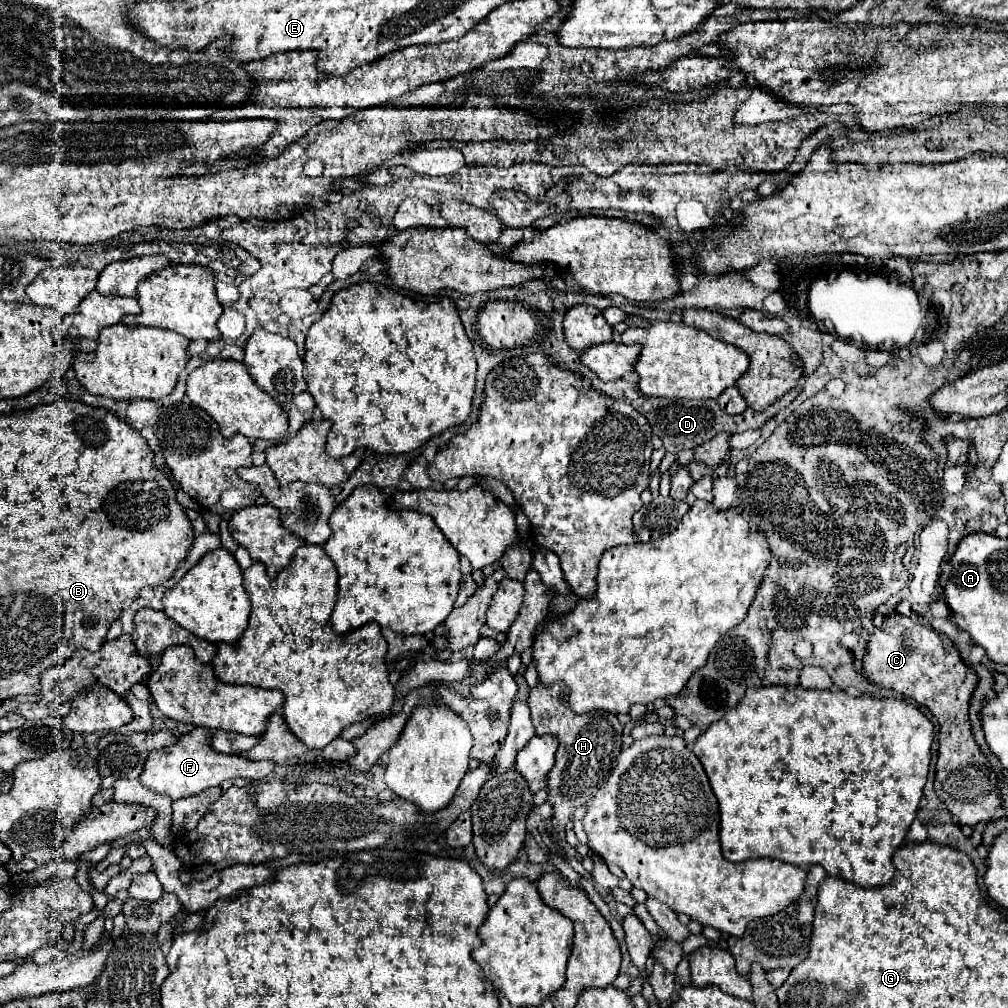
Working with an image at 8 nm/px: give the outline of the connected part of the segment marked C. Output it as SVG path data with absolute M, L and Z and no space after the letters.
M914 615L886 617L882 627L878 627L868 641L868 649L864 655L864 675L872 683L910 697L918 705L924 705L932 711L932 715L940 721L934 789L960 825L986 825L992 821L996 809L1002 805L1002 799L994 769L992 777L988 771L982 769L988 759L976 745L968 721L970 697L978 685L978 675L970 665L962 661L956 645L946 635L934 631L922 621L924 619Z

